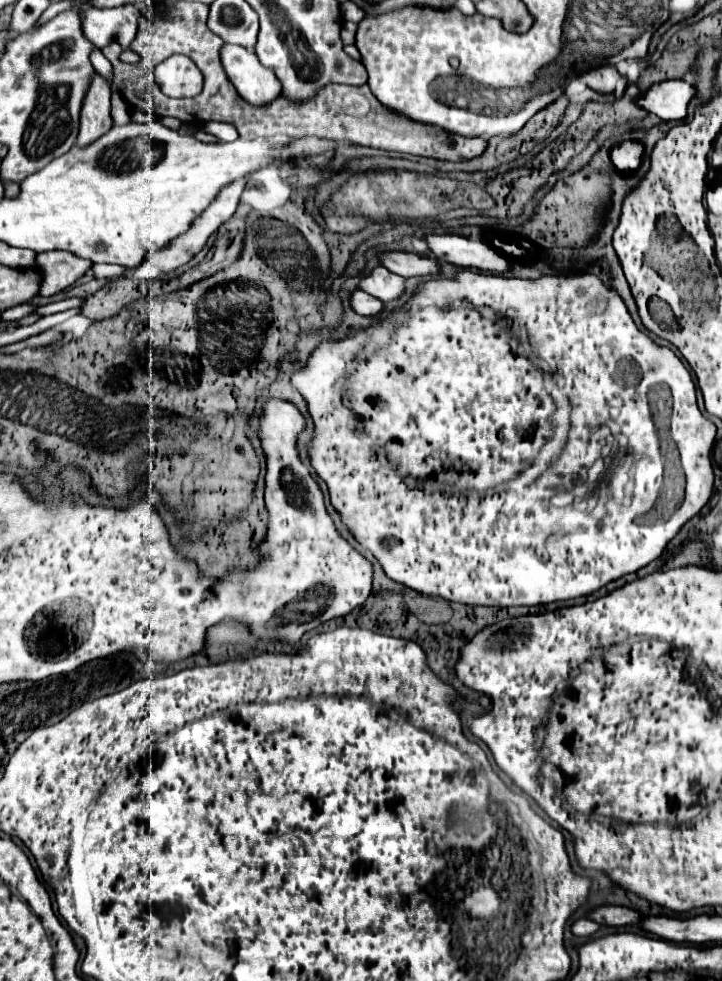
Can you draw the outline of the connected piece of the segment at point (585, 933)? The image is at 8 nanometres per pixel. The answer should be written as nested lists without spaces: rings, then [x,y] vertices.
[[[579,919],[579,921],[575,921],[575,923],[571,925],[571,933],[577,935],[577,937],[589,937],[589,935],[593,935],[597,929],[599,929],[599,925],[597,925],[595,921],[591,921],[591,919]]]

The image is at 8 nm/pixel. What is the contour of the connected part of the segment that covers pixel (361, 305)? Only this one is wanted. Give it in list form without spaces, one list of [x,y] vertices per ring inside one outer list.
[[[351,291],[351,299],[349,299],[351,307],[359,313],[359,315],[377,315],[383,311],[383,303],[377,297],[371,297],[365,291]]]

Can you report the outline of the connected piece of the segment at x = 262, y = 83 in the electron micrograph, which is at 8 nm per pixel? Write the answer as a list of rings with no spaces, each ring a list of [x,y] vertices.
[[[223,45],[219,51],[223,71],[245,100],[274,100],[281,93],[275,73],[263,67],[257,55],[241,45]]]

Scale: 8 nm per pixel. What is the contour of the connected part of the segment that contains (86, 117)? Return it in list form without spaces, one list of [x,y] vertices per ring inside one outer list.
[[[95,73],[83,99],[77,145],[89,145],[113,127],[113,119],[109,113],[109,99],[111,99],[111,87],[107,79]]]

